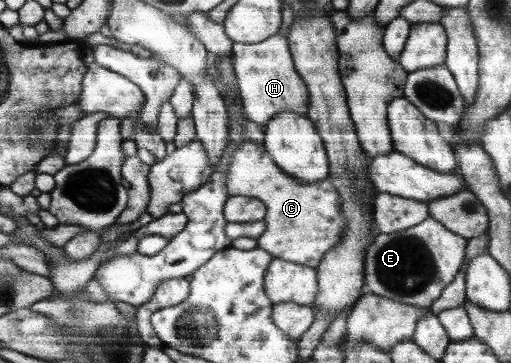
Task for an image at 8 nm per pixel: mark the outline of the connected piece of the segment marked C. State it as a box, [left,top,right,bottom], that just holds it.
[226,141,346,268]

